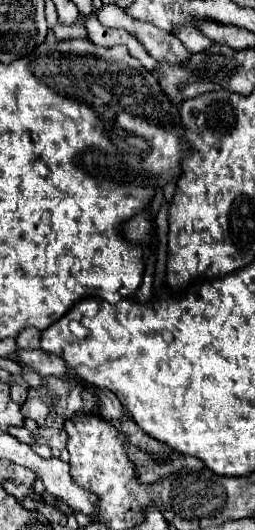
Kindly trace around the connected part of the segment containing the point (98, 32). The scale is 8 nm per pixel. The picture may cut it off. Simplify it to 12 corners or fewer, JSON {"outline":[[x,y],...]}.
{"outline":[[85,17],[89,39],[101,47],[125,45],[129,53],[151,71],[155,59],[125,29],[103,27]]}

